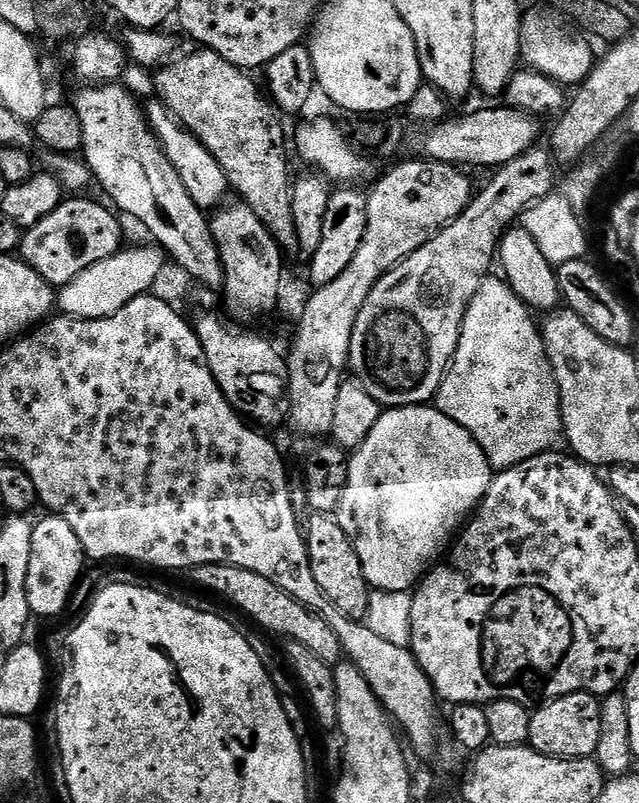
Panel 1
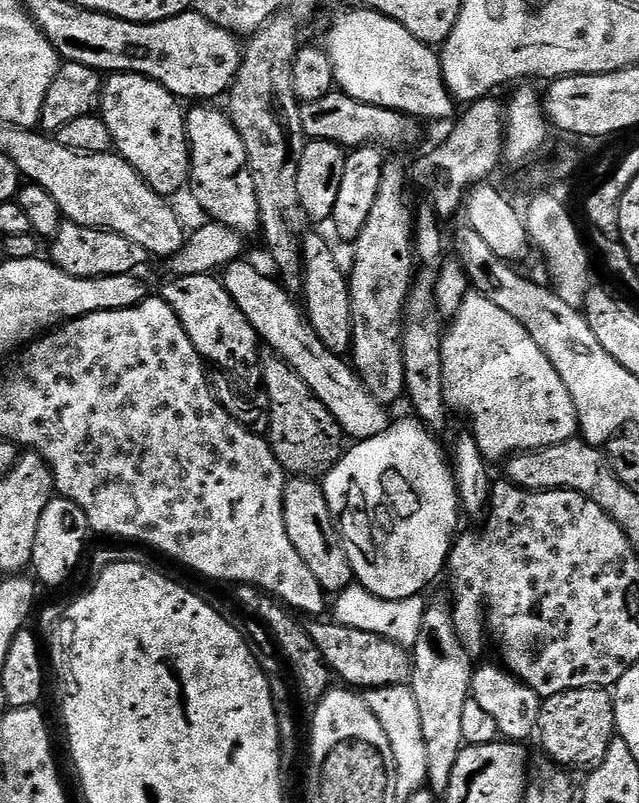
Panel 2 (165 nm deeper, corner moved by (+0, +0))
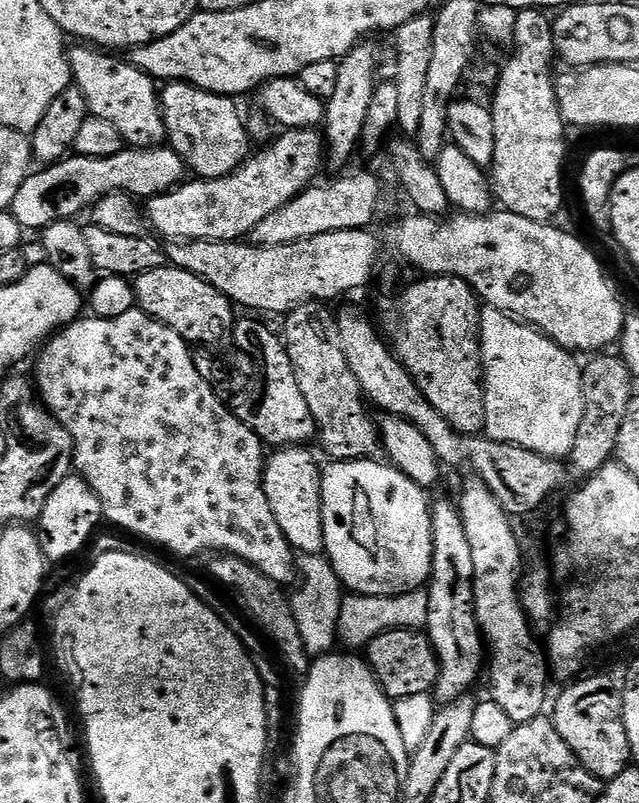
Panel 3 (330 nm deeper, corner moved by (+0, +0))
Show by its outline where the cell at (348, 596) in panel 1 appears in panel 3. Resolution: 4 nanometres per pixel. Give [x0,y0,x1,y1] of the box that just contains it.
[264,446,324,556]

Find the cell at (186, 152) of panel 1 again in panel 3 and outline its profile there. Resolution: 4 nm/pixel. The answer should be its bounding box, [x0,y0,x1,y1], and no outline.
[67,46,166,148]

